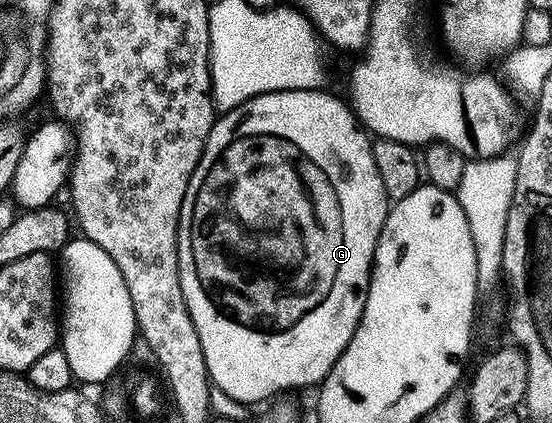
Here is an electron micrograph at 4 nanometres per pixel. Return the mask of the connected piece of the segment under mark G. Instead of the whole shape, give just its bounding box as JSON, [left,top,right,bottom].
[179,89,389,407]

